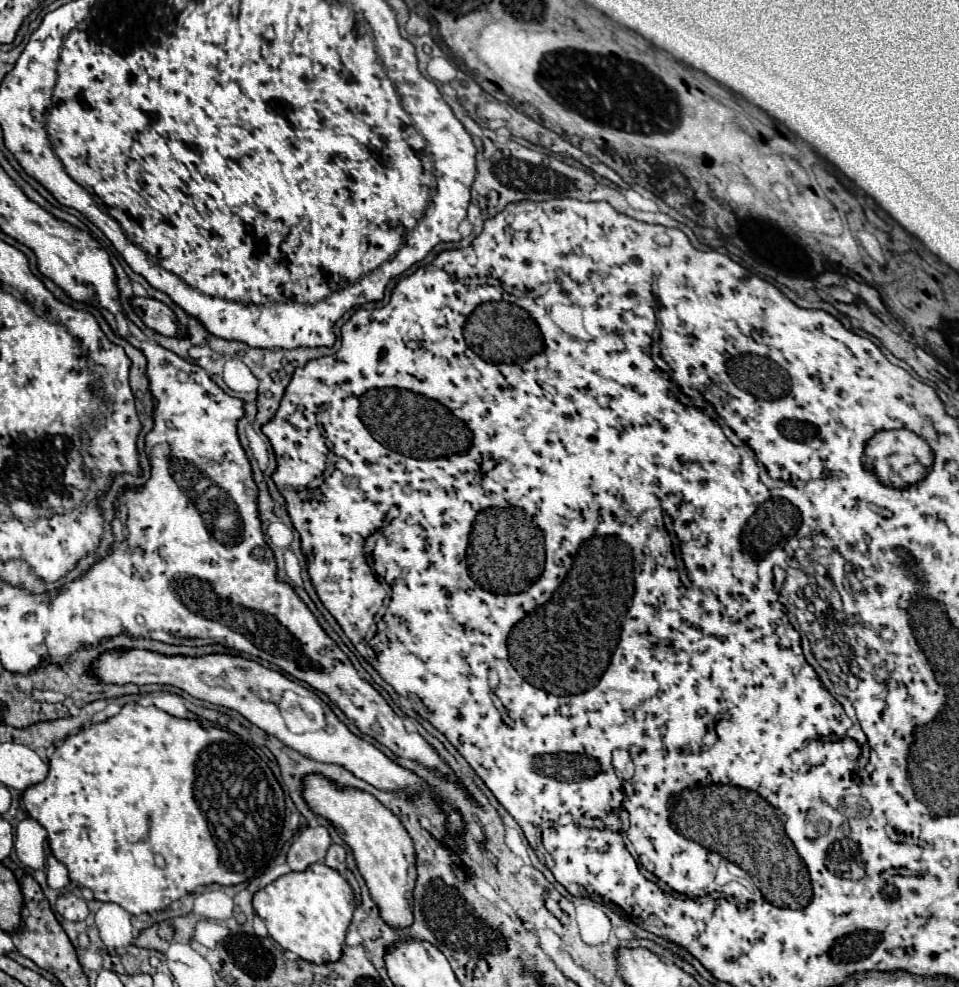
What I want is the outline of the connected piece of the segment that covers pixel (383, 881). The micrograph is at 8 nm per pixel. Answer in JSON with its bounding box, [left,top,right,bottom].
[302,773,416,927]

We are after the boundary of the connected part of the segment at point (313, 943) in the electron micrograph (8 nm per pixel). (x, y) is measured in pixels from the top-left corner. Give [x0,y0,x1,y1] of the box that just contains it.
[254,863,354,963]

